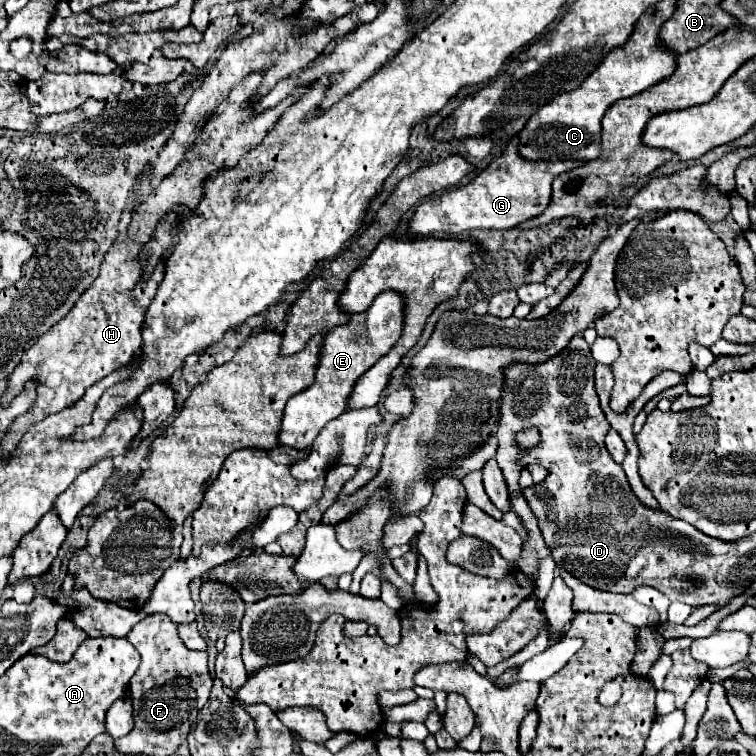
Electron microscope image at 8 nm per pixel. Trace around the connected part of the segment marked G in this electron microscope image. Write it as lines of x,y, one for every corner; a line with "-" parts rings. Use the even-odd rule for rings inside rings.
513,136
503,154
469,184
445,192
441,198
419,206
419,210
409,220
409,232
417,236
431,236
435,232
461,234
471,230
507,230
543,212
551,200
553,178
571,170
575,162
523,162
523,158
519,158
517,144
519,138

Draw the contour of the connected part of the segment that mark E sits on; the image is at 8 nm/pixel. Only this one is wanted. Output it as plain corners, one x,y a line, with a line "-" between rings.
393,292
379,294
367,312
353,314
347,324
329,330
321,344
315,380
309,388
289,398
279,430
279,442
295,450
305,450
313,444
319,430
333,418
345,412
345,400
357,378
367,372
381,356
385,356
399,340
403,328
403,298

